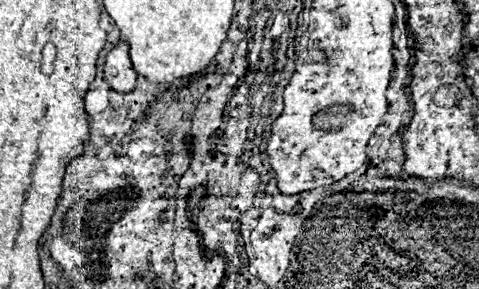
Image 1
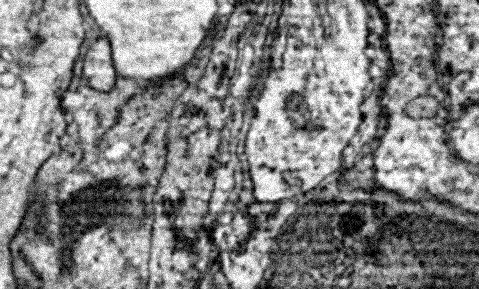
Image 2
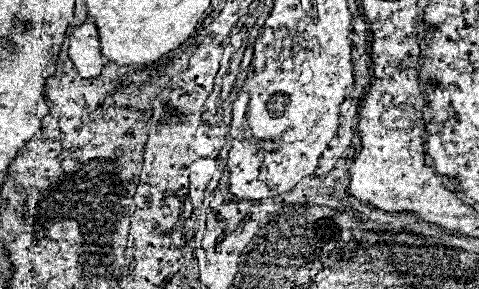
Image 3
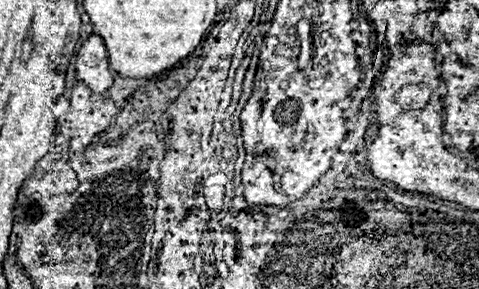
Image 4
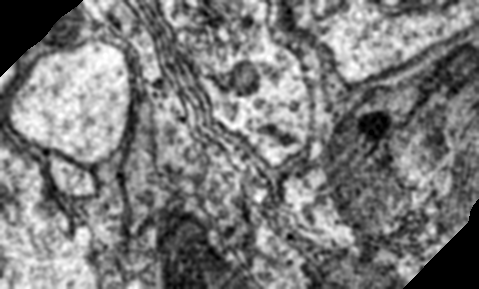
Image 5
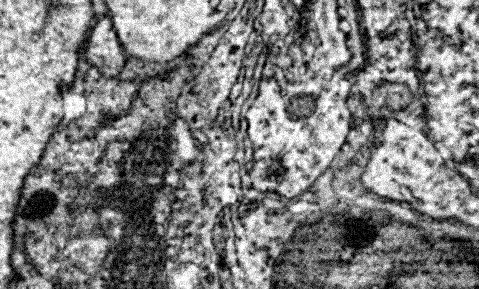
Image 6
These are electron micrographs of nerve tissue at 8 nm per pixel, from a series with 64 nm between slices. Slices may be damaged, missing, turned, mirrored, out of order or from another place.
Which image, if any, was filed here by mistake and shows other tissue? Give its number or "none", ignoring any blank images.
none

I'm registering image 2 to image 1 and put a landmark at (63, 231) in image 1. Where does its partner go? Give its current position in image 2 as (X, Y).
(38, 232)

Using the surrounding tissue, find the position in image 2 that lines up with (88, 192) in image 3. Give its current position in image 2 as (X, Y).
(110, 202)

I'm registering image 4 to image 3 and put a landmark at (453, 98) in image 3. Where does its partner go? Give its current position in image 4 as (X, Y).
(472, 75)

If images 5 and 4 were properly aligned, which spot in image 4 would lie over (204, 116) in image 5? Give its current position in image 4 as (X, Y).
(231, 109)

